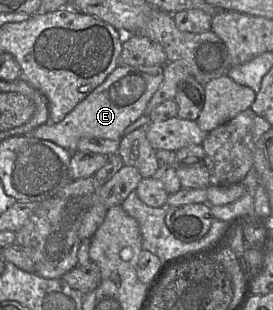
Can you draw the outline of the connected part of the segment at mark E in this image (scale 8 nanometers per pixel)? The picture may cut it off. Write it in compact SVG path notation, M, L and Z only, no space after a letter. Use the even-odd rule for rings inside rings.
M154 65L154 66L117 66L108 76L107 78L104 80L104 82L102 84L100 84L98 87L96 87L85 99L83 99L81 102L79 102L74 109L72 109L66 116L65 118L58 122L58 123L52 123L52 122L48 122L45 123L43 125L40 125L39 127L35 128L34 130L32 130L31 132L29 132L28 134L23 134L23 135L27 135L29 137L35 137L38 139L43 139L43 140L48 140L51 141L67 150L69 150L71 153L76 151L77 148L77 143L80 139L82 138L91 138L91 137L95 137L95 138L100 138L100 139L108 139L108 140L118 140L120 141L120 139L123 137L124 135L124 131L125 129L133 124L137 119L139 119L142 115L145 114L145 110L146 107L149 103L149 101L151 100L152 96L154 95L154 93L157 91L157 89L159 88L160 84L163 81L163 70L164 67L160 66L160 65Z

